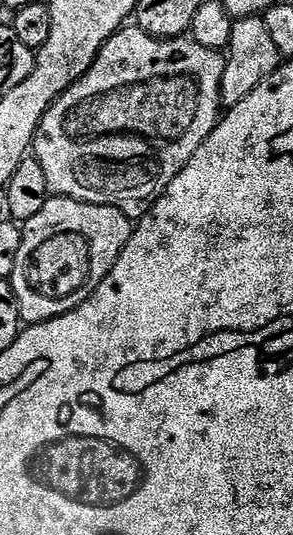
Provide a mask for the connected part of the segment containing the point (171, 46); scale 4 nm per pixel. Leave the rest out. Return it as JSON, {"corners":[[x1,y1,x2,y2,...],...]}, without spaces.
{"corners":[[125,26,119,32,114,33,111,38,107,40,102,46,102,50,96,55,96,61,90,66,90,70,86,70,86,74,82,74,82,78,78,78,72,83,70,87,60,97,53,102,50,110,42,118,42,122,36,131,36,139,34,141,34,159,42,166,42,170,46,173,46,182,48,183,49,193,57,196,69,196,71,200,81,200,87,204,105,204,111,208,123,208,125,210,133,210,137,208,137,213,143,214,148,211,149,202,155,201,156,197,161,192,166,190,166,186,170,186,170,182,174,182,174,178,186,166,186,162,190,162,190,158,194,158,194,154,198,150,198,146,202,146,202,142,206,142,208,135,215,130,218,121,222,116,222,105,220,102,220,83,222,82,222,74,224,73,224,61,226,59,225,53,220,50,213,50,211,48,203,48,196,40,191,38,161,38,158,36,151,36,149,32,143,32,138,26]]}

